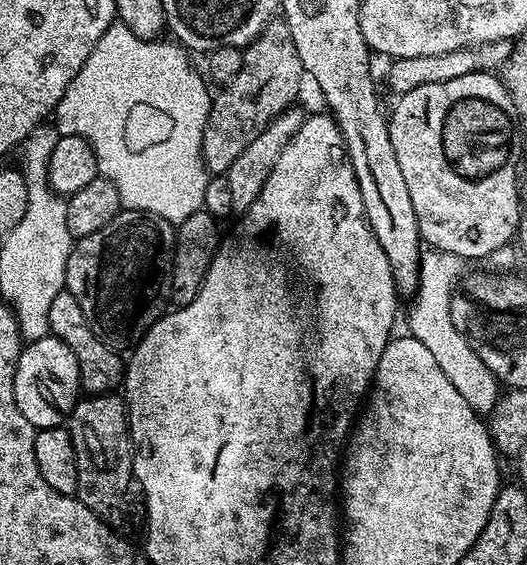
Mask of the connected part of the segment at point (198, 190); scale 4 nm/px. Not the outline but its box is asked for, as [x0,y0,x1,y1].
[53,21,213,225]

